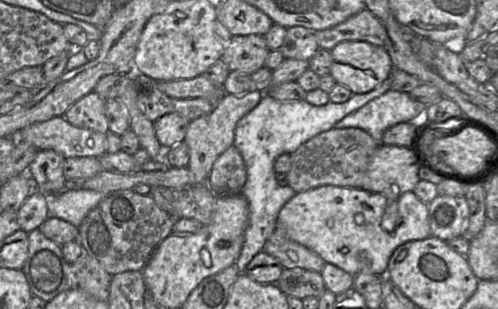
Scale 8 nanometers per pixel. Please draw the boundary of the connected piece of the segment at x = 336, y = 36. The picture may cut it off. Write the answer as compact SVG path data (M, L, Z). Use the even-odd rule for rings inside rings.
M367 8L333 27L316 31L321 49L331 51L342 41L366 41L385 47L387 31L384 24Z

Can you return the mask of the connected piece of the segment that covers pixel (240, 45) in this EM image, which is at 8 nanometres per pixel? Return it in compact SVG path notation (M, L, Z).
M262 35L232 36L221 60L230 71L237 70L252 75L265 67L270 51Z

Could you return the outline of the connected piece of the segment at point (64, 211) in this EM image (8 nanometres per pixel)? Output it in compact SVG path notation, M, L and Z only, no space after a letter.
M65 188L59 194L48 196L49 214L79 227L87 213L106 195L95 190Z

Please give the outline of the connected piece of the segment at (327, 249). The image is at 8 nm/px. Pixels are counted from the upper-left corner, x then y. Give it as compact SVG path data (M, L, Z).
M332 185L296 193L280 210L277 226L283 228L290 240L314 251L326 263L354 277L358 274L386 277L389 259L397 247L409 241L424 240L432 236L428 204L421 201L412 191L402 194L398 200L388 200L379 193Z

